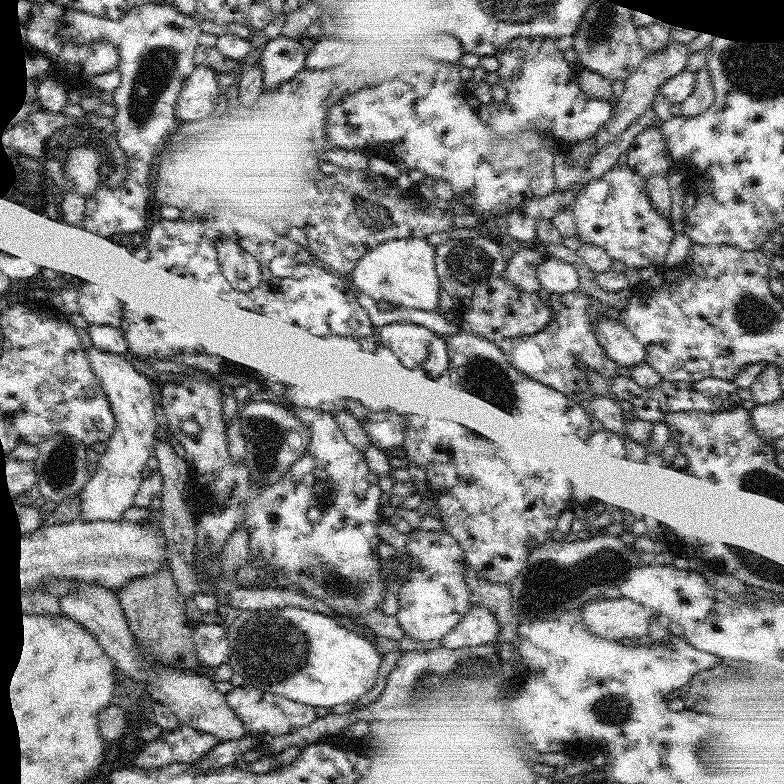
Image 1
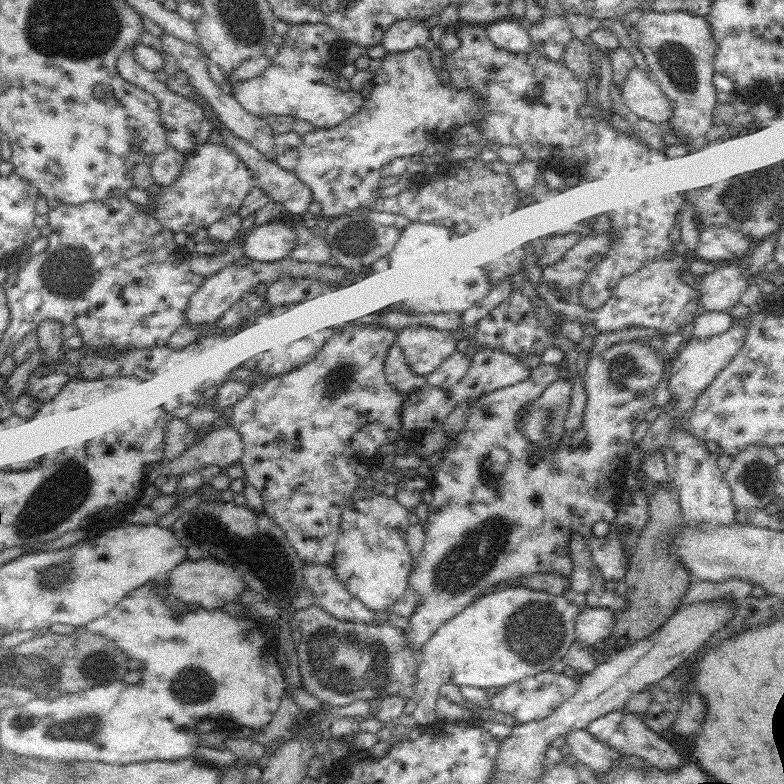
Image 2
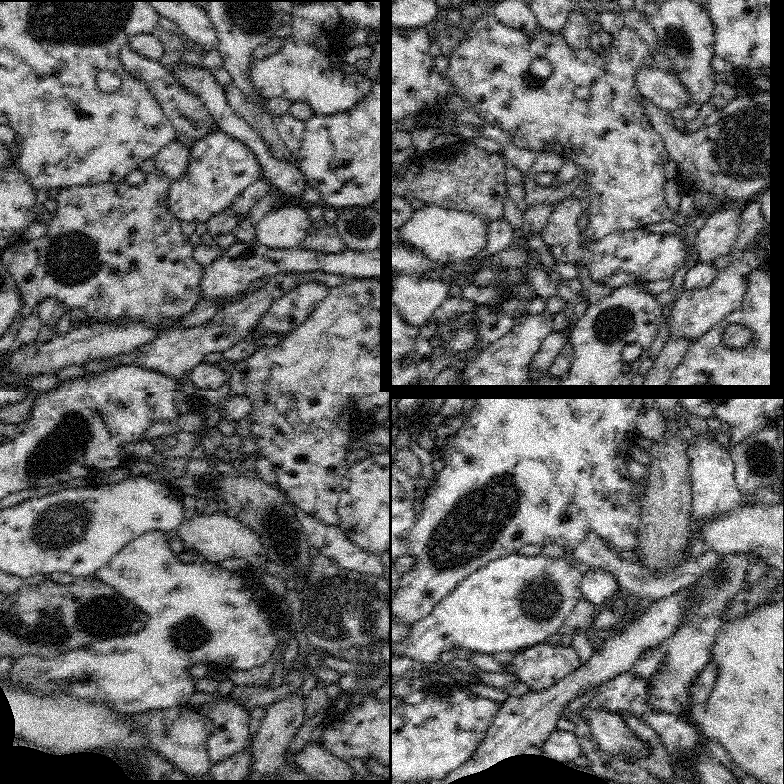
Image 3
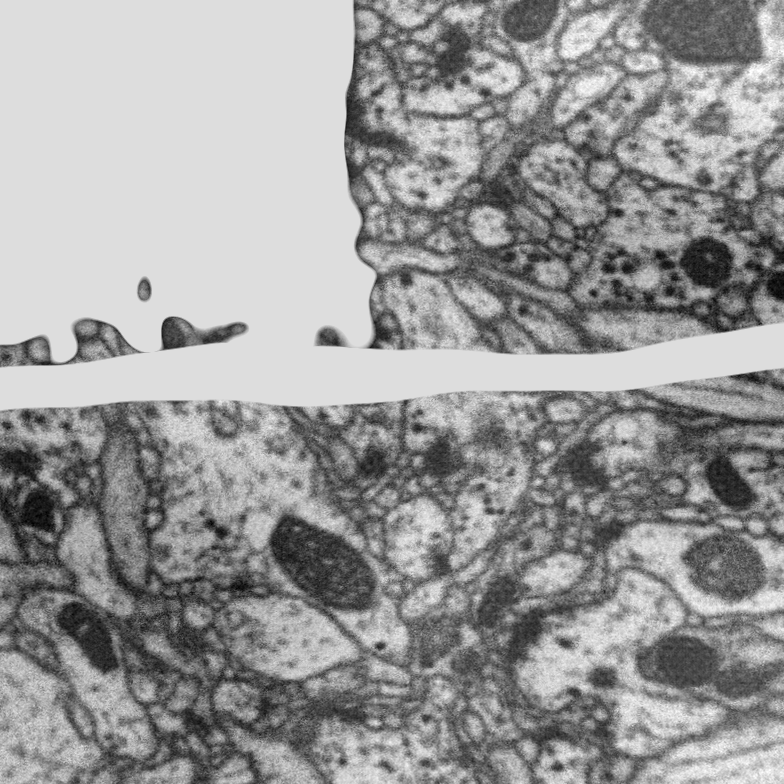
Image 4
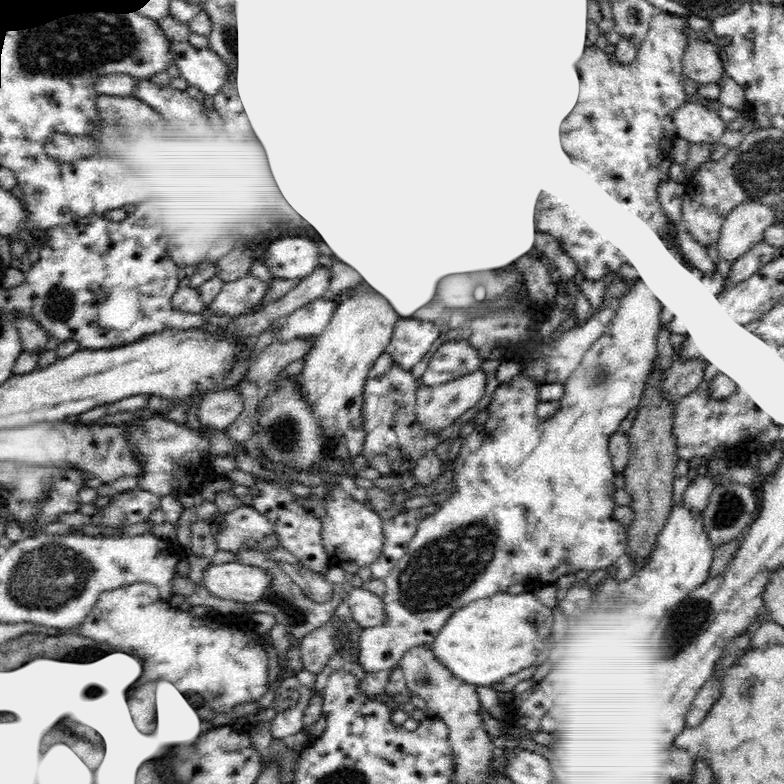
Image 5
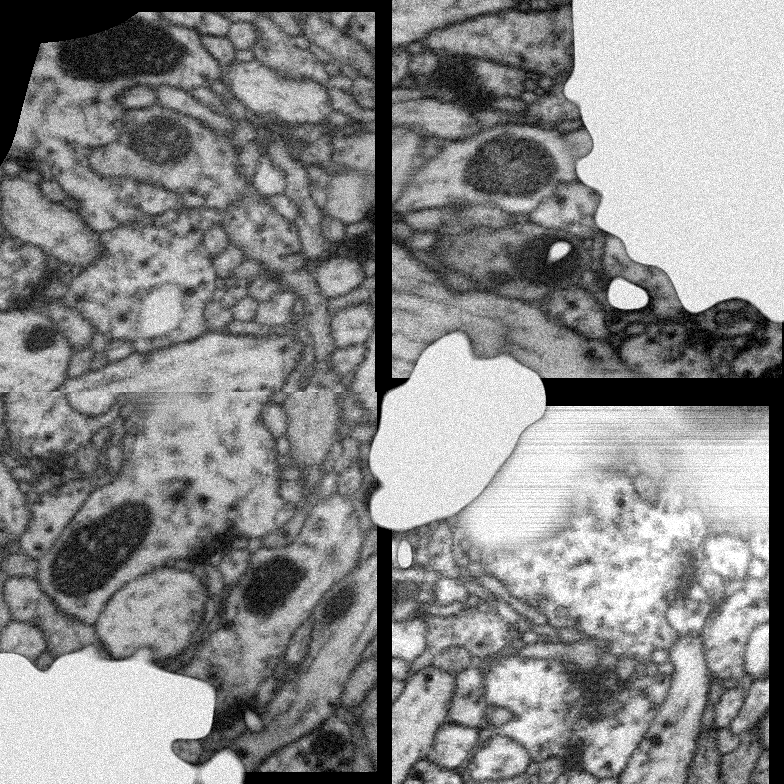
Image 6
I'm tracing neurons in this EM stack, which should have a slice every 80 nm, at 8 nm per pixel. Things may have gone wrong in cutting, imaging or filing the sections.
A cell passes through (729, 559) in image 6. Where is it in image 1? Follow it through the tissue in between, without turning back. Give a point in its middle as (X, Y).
(202, 91)

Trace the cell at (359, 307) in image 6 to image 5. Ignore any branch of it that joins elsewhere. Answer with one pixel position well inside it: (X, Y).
(308, 320)

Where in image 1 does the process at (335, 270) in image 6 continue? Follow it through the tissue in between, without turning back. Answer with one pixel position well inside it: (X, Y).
(554, 277)

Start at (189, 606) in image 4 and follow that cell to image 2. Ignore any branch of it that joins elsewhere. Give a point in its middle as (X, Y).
(592, 626)

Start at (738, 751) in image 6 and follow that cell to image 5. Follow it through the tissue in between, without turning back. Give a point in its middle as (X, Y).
(683, 377)

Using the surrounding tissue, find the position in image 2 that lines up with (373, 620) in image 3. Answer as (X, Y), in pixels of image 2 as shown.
(374, 671)

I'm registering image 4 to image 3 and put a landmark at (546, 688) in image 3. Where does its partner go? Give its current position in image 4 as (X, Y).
(247, 718)

